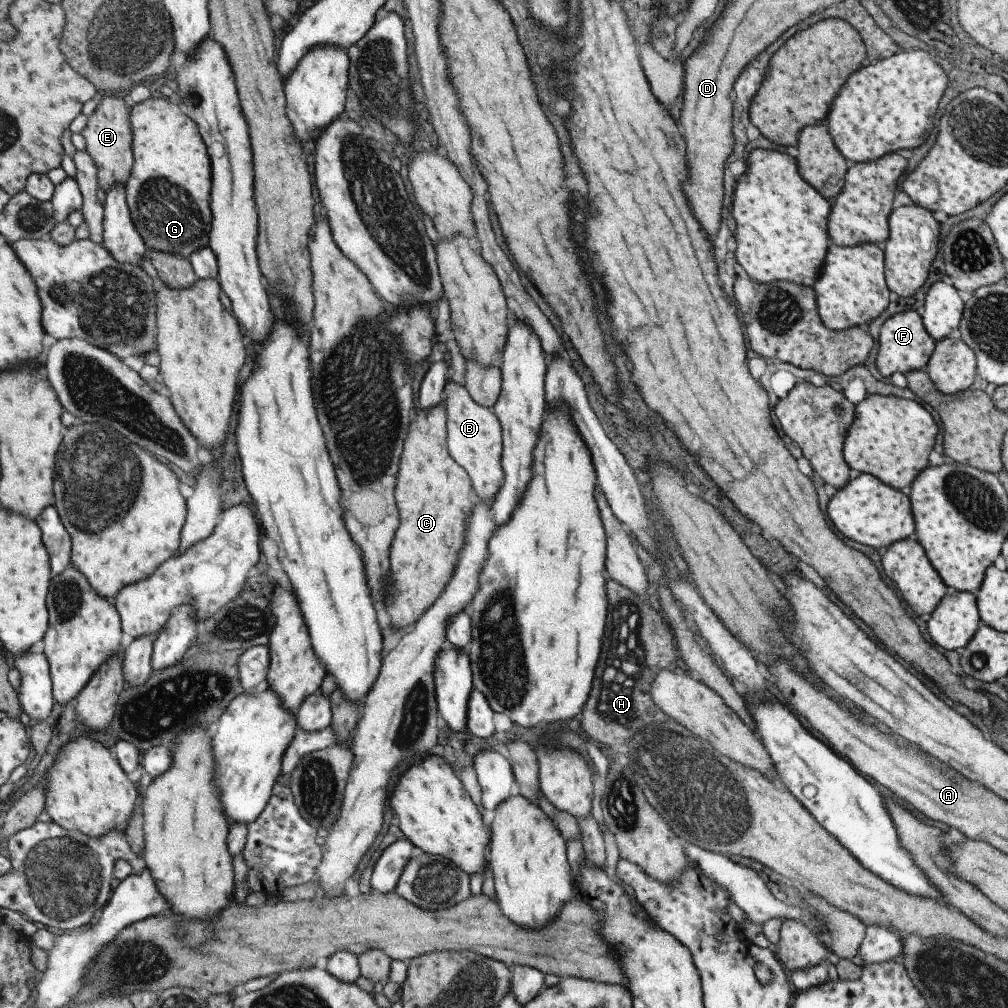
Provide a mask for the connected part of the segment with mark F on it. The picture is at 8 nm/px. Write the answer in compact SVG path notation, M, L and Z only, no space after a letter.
M908 310L894 314L882 324L879 335L876 366L880 374L886 378L890 378L894 372L906 374L913 370L924 369L934 352L935 341L926 332L923 320L917 311Z

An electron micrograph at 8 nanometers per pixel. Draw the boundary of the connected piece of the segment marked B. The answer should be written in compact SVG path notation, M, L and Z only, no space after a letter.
M450 378L446 382L444 392L446 392L446 396L442 403L446 408L448 452L468 473L479 502L484 502L486 506L492 508L494 496L500 492L500 486L504 484L500 421L493 409L476 404L476 401L472 400L468 394L467 388L451 381Z

